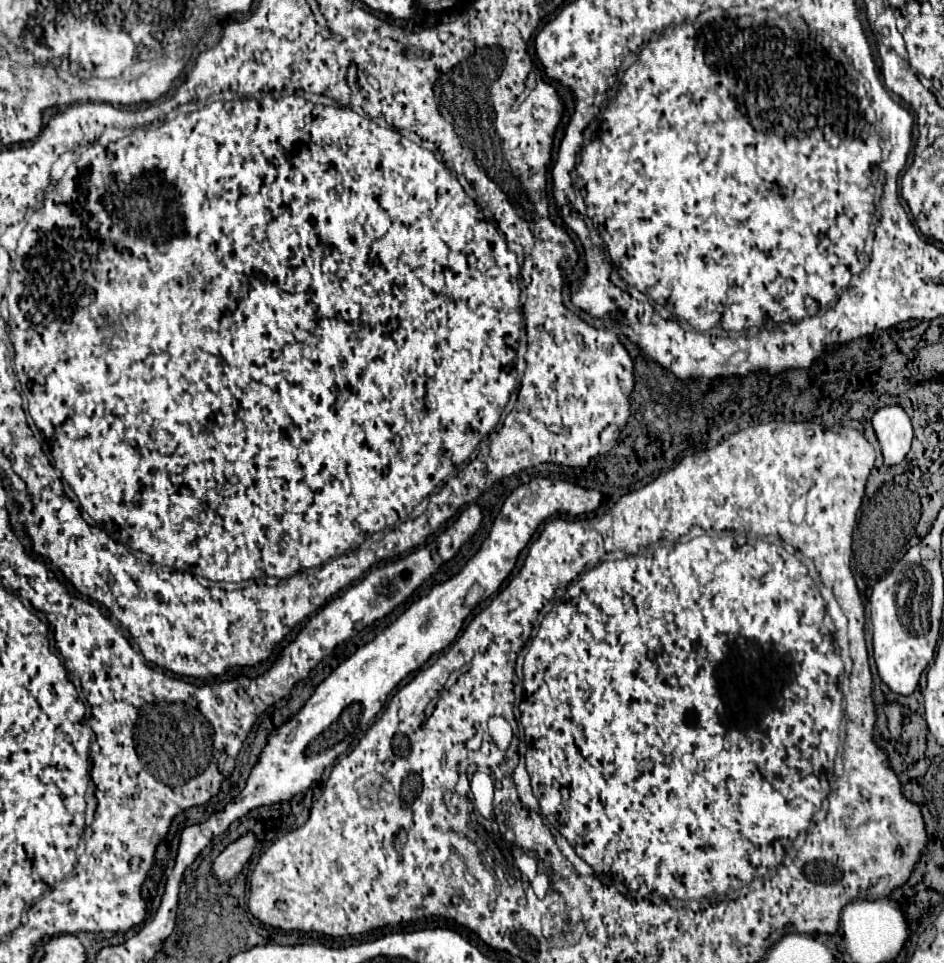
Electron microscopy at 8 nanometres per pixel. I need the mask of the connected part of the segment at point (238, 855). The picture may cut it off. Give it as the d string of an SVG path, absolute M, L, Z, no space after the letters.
M248 833L244 837L240 837L238 841L230 843L214 861L212 865L212 873L220 879L220 881L230 881L232 877L236 877L242 867L246 865L246 861L250 859L252 851L256 847L256 835Z

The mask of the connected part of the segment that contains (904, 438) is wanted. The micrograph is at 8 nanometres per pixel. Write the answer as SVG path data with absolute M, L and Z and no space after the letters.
M884 407L878 409L872 417L874 433L882 447L884 465L900 463L910 451L912 441L912 423L902 407Z

